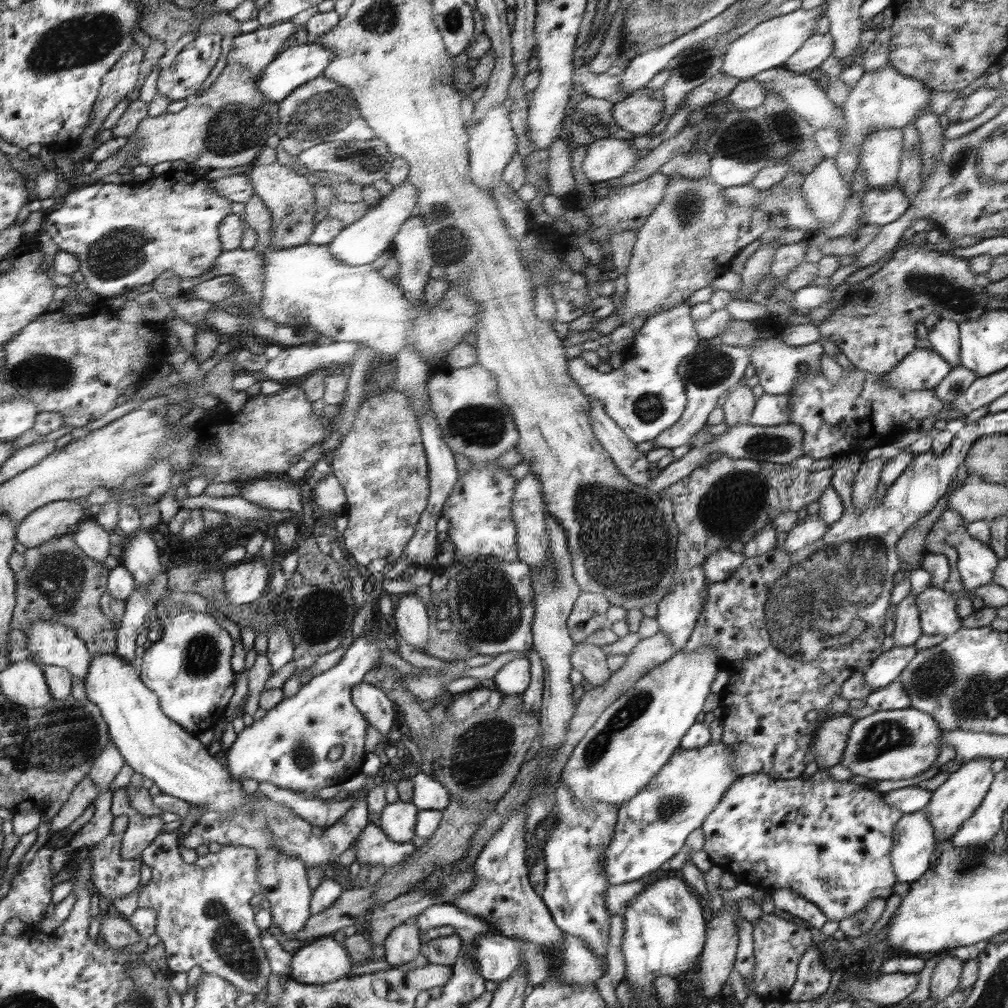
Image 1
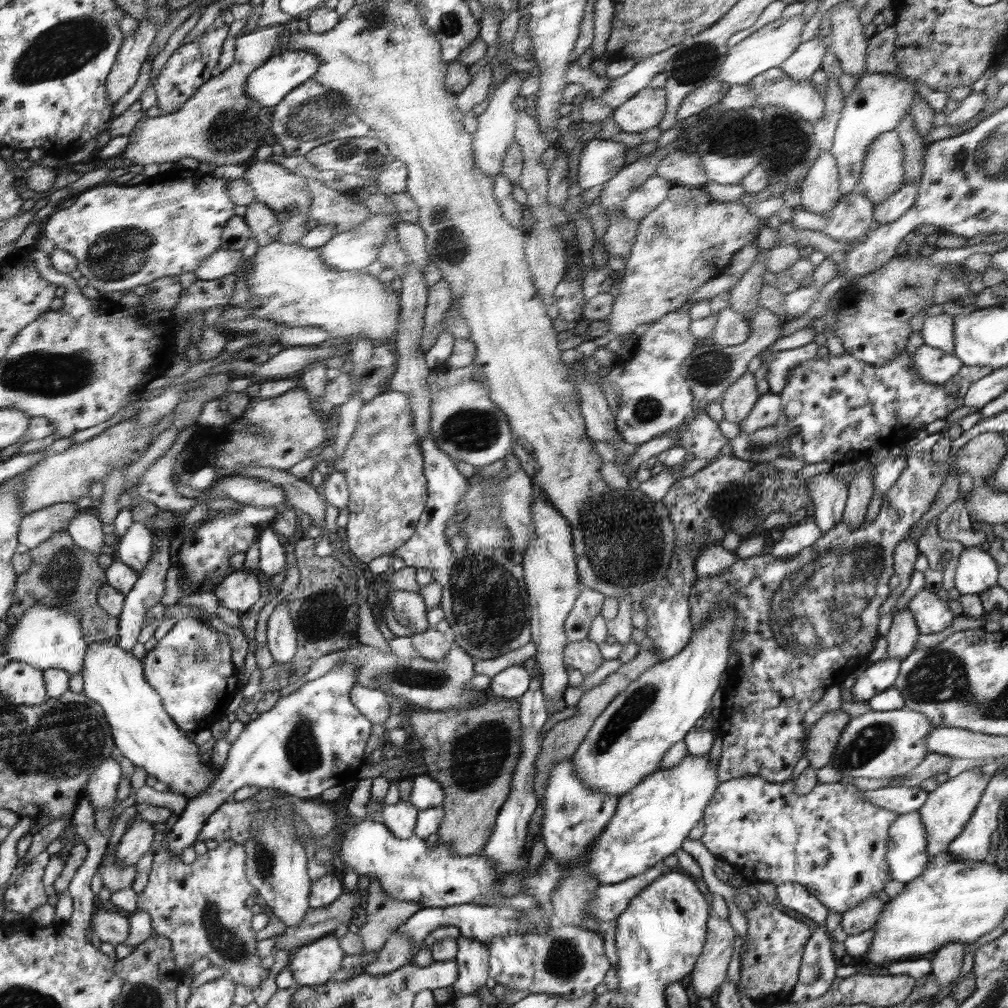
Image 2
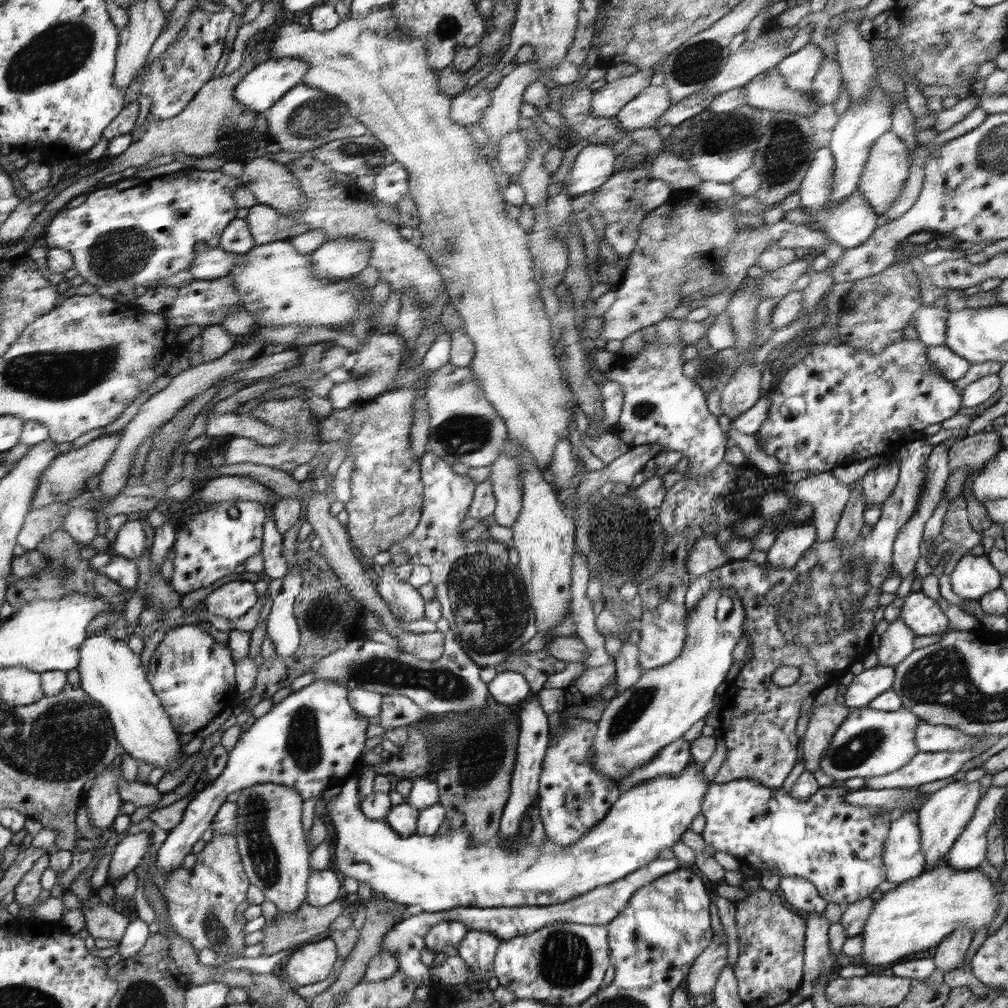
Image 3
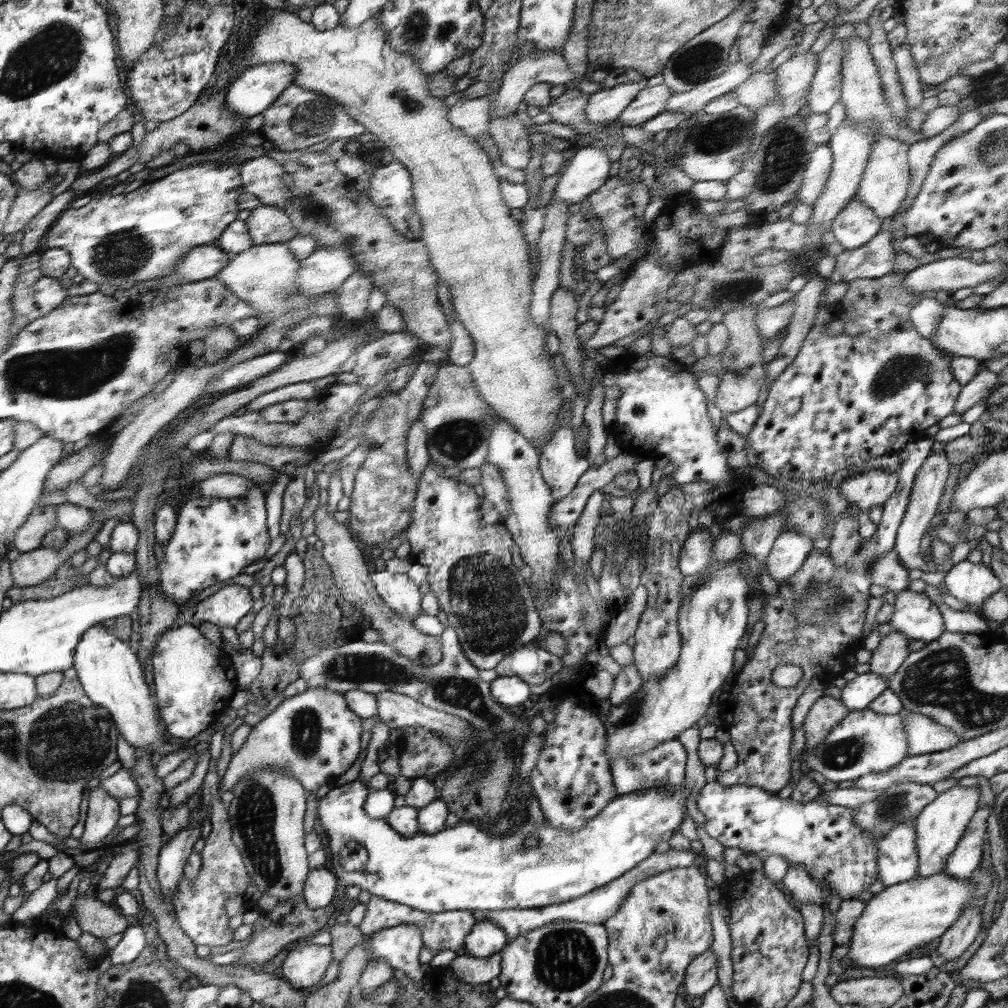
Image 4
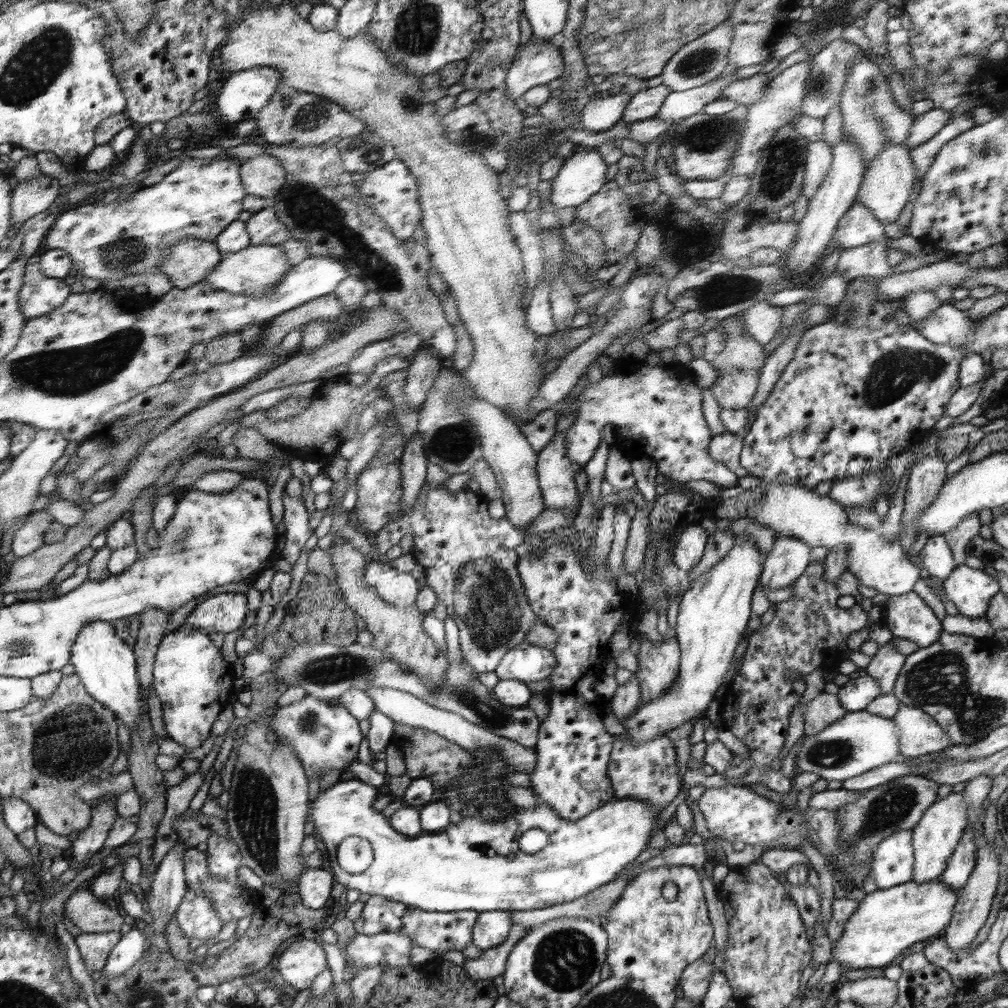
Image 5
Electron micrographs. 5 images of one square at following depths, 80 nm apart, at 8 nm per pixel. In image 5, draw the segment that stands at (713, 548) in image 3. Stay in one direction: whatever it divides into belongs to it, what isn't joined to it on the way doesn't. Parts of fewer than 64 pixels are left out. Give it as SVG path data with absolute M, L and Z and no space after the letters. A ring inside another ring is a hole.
M691 524L683 530L673 552L674 565L682 573L690 573L700 563L707 547L709 535L702 524Z

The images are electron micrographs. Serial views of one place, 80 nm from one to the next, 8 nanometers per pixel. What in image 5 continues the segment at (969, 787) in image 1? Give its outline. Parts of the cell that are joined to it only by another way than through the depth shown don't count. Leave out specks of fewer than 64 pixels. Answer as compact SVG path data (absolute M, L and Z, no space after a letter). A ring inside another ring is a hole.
M962 792L950 793L944 799L934 801L921 814L920 820L912 831L912 844L914 851L913 880L925 883L940 878L946 868L948 859L956 850L965 828L969 824L967 808L969 804L964 800Z

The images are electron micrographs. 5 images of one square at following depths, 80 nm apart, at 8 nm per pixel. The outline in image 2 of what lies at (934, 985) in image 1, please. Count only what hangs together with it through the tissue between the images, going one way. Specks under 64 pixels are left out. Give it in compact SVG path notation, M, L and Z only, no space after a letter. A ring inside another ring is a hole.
M950 943L940 948L931 960L931 974L936 977L940 990L954 985L960 975L965 956L966 943Z

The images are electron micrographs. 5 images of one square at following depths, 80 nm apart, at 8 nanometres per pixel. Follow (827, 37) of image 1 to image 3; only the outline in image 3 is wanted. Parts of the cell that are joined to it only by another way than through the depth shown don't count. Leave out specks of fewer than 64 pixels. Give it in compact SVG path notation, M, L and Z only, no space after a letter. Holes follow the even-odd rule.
M807 43L798 51L784 57L784 60L775 66L784 78L786 86L796 92L812 92L814 78L820 70L825 52L817 44Z

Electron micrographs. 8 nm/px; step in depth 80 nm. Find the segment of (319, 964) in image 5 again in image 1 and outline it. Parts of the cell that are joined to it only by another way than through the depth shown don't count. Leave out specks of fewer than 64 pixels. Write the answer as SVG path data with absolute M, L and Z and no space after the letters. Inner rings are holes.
M333 936L307 942L293 954L290 978L308 985L327 985L344 979L352 970L350 954Z

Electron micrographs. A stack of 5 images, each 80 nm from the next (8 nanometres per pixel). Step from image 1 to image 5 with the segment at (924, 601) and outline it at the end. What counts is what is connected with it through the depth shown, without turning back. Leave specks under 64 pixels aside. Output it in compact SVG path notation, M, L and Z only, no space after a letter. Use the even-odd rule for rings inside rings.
M906 594L899 597L890 597L885 606L887 612L885 612L885 618L883 618L881 624L886 625L894 637L912 640L922 648L939 640L940 633L943 631L941 620L921 596Z

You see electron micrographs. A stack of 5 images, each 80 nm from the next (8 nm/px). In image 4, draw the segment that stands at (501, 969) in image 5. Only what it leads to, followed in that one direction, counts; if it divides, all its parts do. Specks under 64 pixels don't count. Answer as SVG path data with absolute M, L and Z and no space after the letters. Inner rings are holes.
M502 951L492 953L486 959L457 956L446 968L452 971L456 980L471 984L487 984L500 975L502 970Z

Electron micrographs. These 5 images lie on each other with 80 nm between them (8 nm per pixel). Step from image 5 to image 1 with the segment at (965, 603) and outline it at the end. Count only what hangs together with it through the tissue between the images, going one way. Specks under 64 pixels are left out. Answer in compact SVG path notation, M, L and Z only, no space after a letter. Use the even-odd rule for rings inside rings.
M962 525L945 538L945 544L958 550L958 572L966 591L992 583L1000 559L989 543L972 537Z

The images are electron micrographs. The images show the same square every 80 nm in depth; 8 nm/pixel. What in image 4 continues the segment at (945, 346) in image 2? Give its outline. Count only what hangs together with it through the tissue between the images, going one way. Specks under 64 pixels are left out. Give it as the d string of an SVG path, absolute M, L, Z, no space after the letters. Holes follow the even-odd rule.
M922 296L909 314L909 320L912 322L913 328L918 331L918 334L922 336L922 338L930 339L931 344L934 347L936 347L937 344L932 342L932 336L937 331L937 326L942 318L945 307L946 305L943 305L938 299Z

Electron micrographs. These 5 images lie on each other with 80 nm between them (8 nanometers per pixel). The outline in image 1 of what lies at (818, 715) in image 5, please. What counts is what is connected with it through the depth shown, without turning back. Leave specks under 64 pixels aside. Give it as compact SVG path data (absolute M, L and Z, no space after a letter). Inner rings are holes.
M849 714L831 715L816 729L812 746L820 768L836 766L841 762L850 731L857 721Z

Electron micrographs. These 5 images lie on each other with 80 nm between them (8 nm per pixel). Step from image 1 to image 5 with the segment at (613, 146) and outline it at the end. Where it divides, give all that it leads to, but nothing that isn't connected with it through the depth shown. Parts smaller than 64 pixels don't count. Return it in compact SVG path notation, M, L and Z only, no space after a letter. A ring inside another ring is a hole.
M592 148L582 150L567 156L562 168L552 181L552 194L548 201L549 208L570 208L570 206L580 206L584 202L594 197L596 193L606 185L606 168L608 164L602 160L600 153L602 149Z

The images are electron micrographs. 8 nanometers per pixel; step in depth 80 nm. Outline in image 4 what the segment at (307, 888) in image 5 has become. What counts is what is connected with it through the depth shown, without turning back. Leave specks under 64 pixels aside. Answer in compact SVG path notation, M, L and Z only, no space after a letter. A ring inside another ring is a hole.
M324 866L321 869L312 869L308 873L302 895L306 905L312 909L328 907L336 894L338 882L339 878Z

